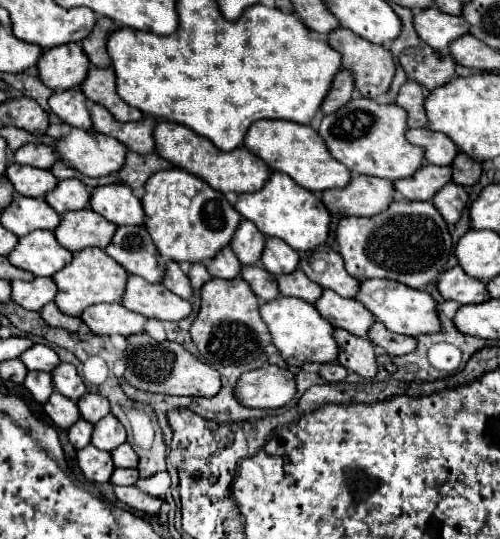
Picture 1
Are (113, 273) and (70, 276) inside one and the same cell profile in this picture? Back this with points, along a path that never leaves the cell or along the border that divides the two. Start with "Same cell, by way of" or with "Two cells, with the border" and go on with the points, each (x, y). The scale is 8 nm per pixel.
Same cell, by way of (91, 282)

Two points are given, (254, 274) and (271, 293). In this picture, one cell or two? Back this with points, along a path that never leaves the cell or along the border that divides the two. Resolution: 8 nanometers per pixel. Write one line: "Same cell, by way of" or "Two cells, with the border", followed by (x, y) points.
Same cell, by way of (270, 290)

